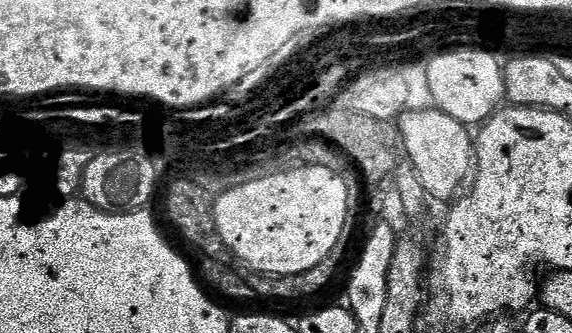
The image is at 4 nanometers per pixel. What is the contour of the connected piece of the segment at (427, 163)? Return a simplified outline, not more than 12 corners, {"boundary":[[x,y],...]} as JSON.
{"boundary":[[433,106],[400,120],[400,144],[427,193],[453,201],[476,148]]}

